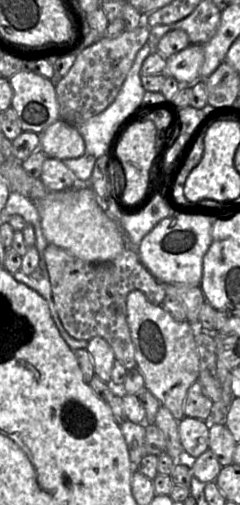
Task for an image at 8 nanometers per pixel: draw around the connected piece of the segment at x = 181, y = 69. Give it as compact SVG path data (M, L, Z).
M190 44L172 57L166 59L166 74L180 84L194 84L200 78L204 62L203 45Z

